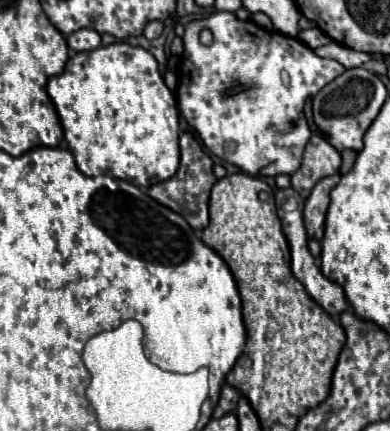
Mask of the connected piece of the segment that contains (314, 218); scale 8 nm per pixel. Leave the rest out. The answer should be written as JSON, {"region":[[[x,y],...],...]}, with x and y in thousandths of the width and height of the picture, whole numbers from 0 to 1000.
{"region":[[[869,401],[828,411],[823,420],[813,420],[813,429],[803,434],[792,462],[782,466],[782,485],[777,485],[782,527],[787,527],[792,550],[803,550],[813,559],[828,555],[833,499],[838,499],[838,480],[844,480],[844,448],[869,425],[869,415],[874,415]]]}

